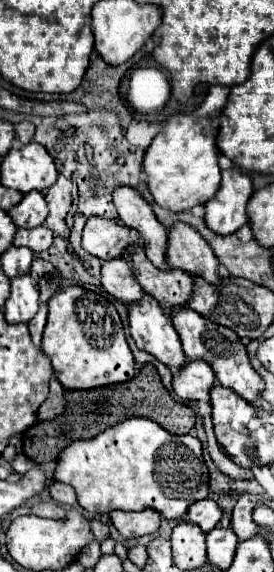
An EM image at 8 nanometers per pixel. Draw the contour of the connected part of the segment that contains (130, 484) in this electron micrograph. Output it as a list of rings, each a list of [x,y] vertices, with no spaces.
[[[128,418],[88,442],[72,442],[70,446],[66,446],[58,456],[54,480],[70,484],[76,490],[78,504],[92,516],[108,514],[112,510],[140,512],[144,508],[154,508],[164,518],[182,518],[188,512],[190,504],[208,496],[210,478],[202,458],[202,444],[198,438],[190,434],[168,434],[164,428],[160,428],[148,418]]]

